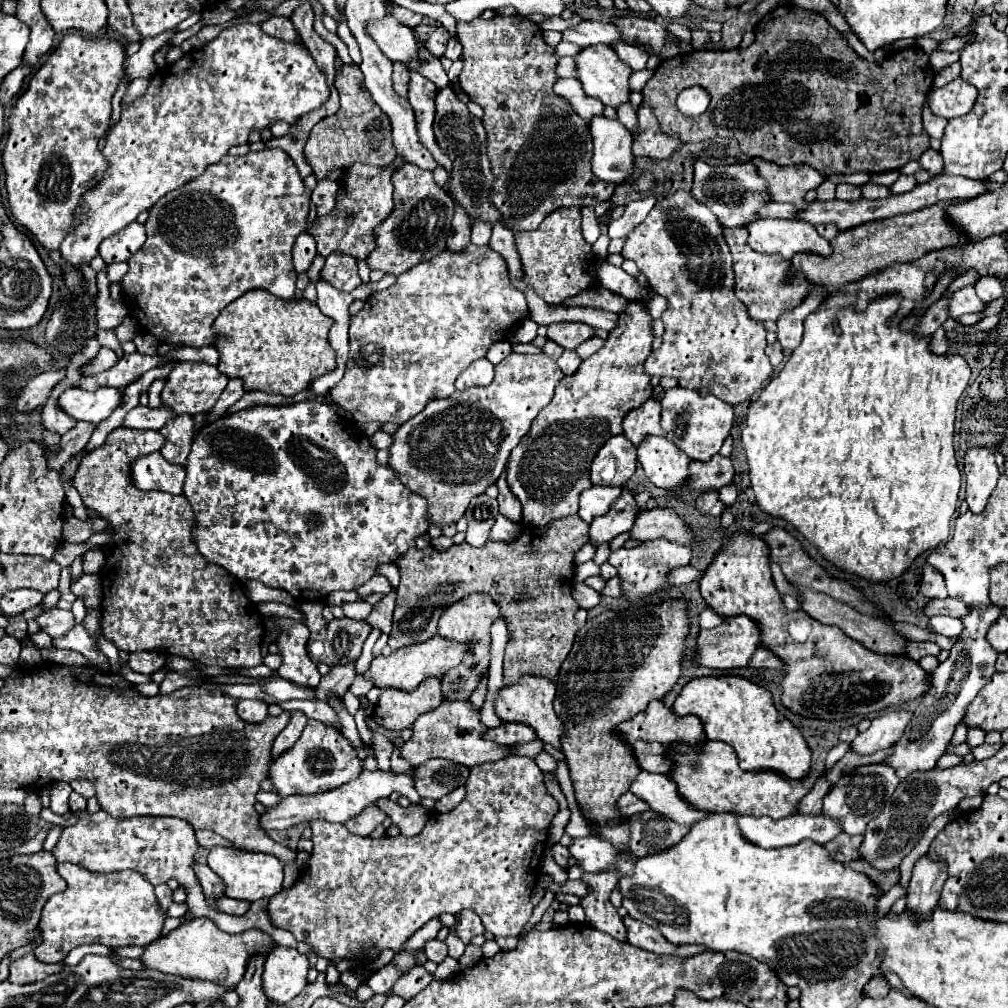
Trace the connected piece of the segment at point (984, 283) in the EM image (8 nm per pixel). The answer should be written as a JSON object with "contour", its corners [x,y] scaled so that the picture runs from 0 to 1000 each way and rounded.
{"contour":[[[972,276],[966,286],[974,300],[984,300],[994,294],[994,282],[988,276]]]}

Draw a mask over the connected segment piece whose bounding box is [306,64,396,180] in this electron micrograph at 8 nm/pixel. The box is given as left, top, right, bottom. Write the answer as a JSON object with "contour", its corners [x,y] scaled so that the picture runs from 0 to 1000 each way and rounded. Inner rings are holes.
{"contour":[[[339,63],[335,67],[333,89],[337,93],[337,109],[331,115],[317,119],[310,127],[304,143],[304,159],[315,179],[323,177],[327,169],[345,167],[351,161],[383,165],[393,157],[393,149],[389,149],[389,127],[385,115],[373,105],[373,101],[369,101],[369,97],[365,97],[359,81],[359,69],[353,63]]]}

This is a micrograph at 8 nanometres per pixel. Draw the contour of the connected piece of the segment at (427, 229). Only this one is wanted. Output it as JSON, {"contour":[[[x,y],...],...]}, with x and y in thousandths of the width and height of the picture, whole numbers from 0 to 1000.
{"contour":[[[397,165],[389,175],[389,183],[393,208],[373,226],[373,248],[363,260],[367,268],[397,274],[399,270],[421,258],[427,258],[442,246],[450,204],[446,192],[433,185],[429,171],[413,169],[413,165]]]}

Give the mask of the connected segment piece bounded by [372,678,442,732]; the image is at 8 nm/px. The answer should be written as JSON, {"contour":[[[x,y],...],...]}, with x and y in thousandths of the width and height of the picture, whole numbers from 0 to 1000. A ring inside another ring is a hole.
{"contour":[[[425,673],[411,687],[379,685],[379,690],[371,702],[371,716],[383,724],[409,722],[417,708],[435,702],[438,696],[437,675]]]}

